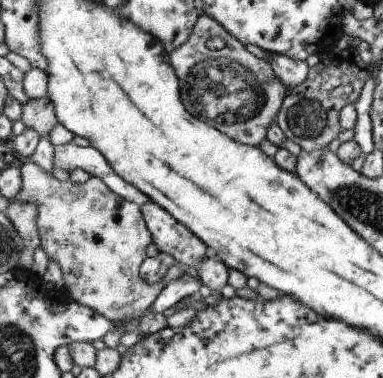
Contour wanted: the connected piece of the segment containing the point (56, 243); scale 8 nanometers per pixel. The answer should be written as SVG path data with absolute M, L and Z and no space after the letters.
M31 159L21 161L23 187L16 199L35 203L40 209L40 237L43 250L53 261L57 261L63 269L65 293L67 297L81 302L81 305L105 314L113 321L127 321L139 319L156 303L163 289L171 281L185 275L183 267L172 267L162 282L151 284L141 277L140 269L147 259L147 247L151 245L152 233L148 222L145 221L144 212L137 202L129 201L115 193L100 178L91 178L83 185L73 185L70 181L57 181L55 177L43 171Z

